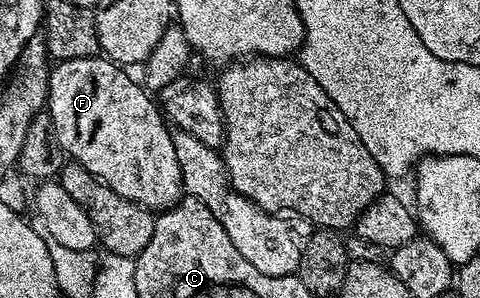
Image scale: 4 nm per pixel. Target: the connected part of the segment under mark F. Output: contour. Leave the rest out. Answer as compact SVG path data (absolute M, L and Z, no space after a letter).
M94 56L92 58L80 58L79 60L67 60L66 62L57 62L49 71L49 98L47 105L47 113L55 136L59 140L62 150L72 161L78 162L83 168L87 168L87 172L93 177L98 178L105 185L110 186L115 192L119 192L119 196L123 196L127 200L137 203L138 206L145 207L150 212L160 212L168 210L174 206L176 202L180 202L183 197L183 187L181 184L181 173L179 172L179 158L175 156L175 146L173 144L173 134L167 125L167 119L161 113L160 105L132 78L132 73L126 72L116 62L112 62L110 58L104 56Z

